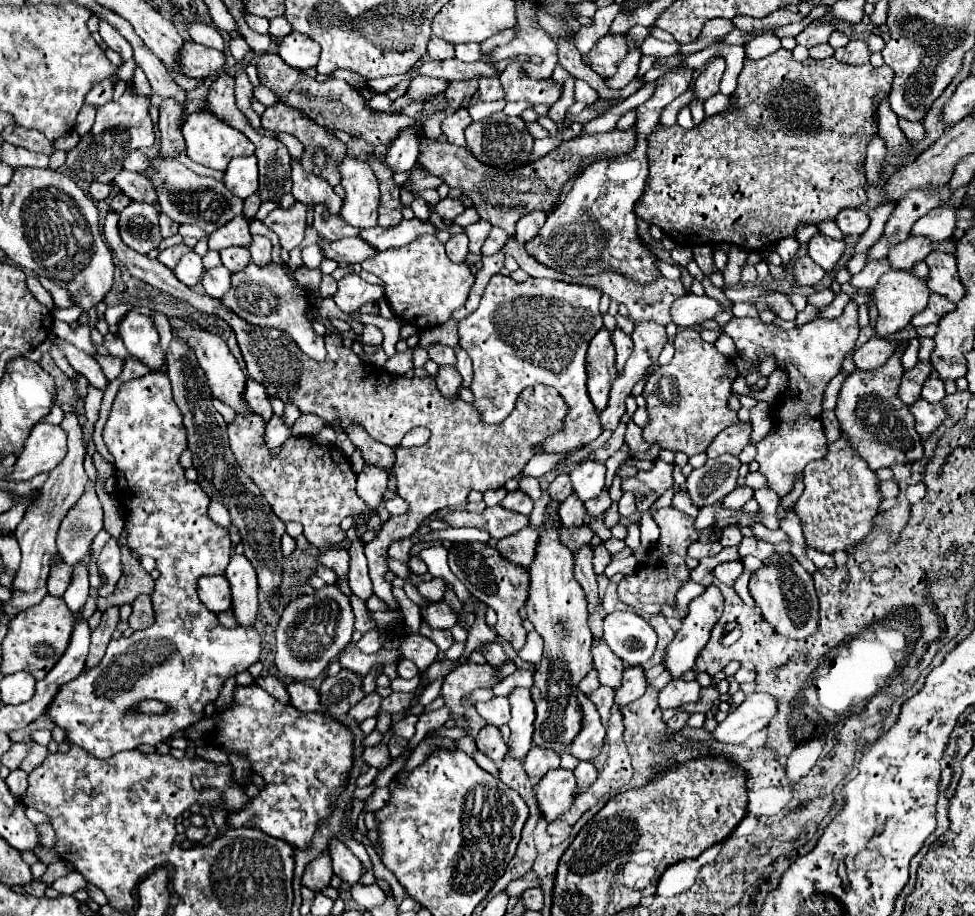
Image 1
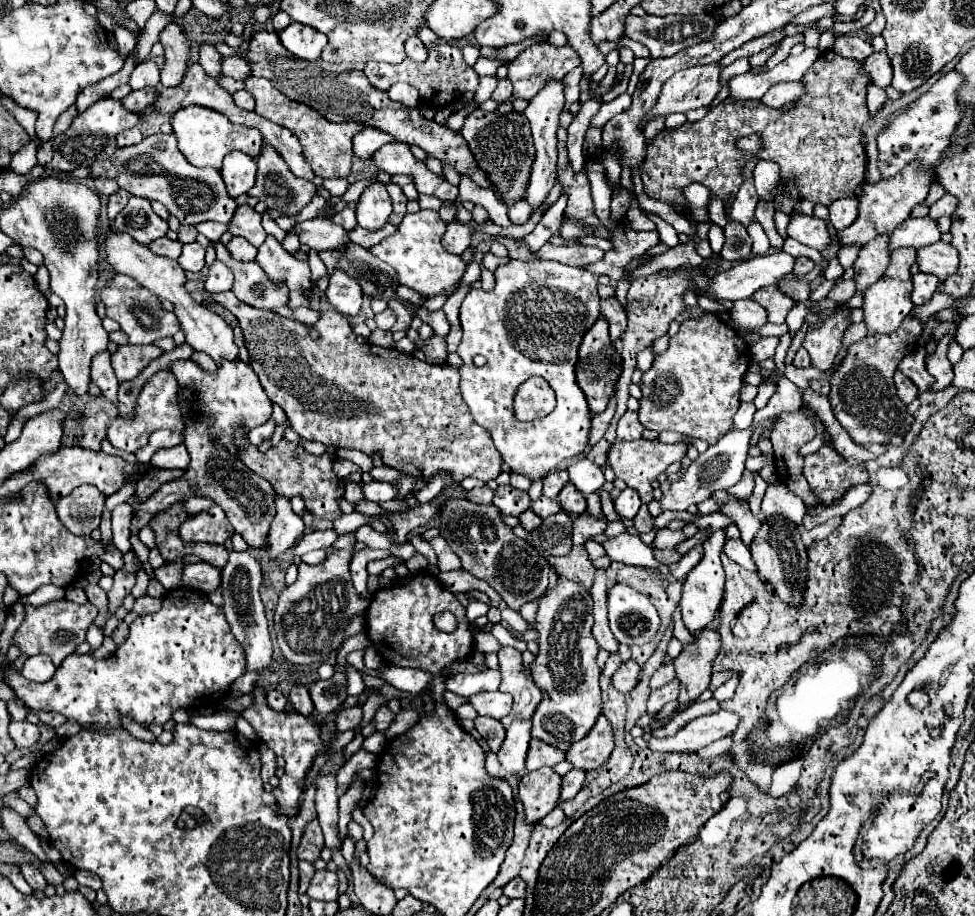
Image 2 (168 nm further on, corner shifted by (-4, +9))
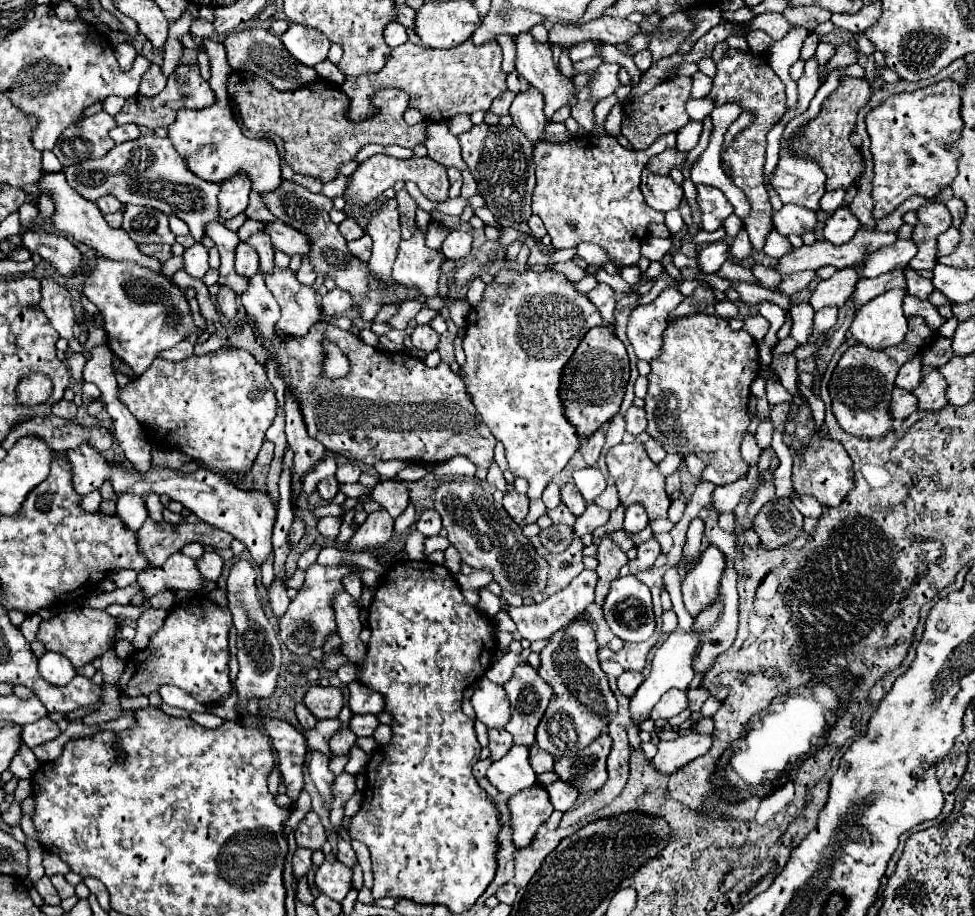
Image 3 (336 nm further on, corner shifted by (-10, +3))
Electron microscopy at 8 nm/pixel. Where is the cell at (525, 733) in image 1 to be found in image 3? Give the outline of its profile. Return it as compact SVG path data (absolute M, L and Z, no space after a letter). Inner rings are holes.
M513 745L503 759L491 763L491 767L487 769L487 779L499 793L509 797L533 787L535 773L529 765L529 749L523 745Z

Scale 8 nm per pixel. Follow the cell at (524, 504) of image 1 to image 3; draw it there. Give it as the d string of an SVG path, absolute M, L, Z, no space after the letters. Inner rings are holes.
M505 493L503 497L503 507L505 511L511 515L511 519L515 523L521 523L529 511L529 499L527 495L519 495L519 493Z

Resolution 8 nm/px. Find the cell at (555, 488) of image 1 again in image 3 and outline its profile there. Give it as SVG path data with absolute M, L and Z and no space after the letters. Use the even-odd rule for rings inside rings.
M549 483L543 491L543 503L547 505L547 509L555 509L559 503L561 503L561 497L559 497L559 485L557 483Z

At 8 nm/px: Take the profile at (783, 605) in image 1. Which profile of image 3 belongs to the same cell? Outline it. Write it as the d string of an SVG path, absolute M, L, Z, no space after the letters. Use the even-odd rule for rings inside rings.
M773 497L755 515L753 531L759 535L767 549L783 547L787 541L801 533L803 515L797 511L789 497Z

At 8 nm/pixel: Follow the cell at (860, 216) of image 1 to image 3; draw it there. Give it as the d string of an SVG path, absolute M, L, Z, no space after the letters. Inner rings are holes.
M839 207L825 223L823 229L823 237L825 241L833 243L833 245L843 245L847 243L859 229L859 221L857 217L853 217L853 213L847 207Z

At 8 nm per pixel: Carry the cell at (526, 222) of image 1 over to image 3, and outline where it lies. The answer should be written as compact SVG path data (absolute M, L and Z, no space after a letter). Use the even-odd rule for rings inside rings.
M519 33L513 37L513 43L515 43L515 49L517 49L517 71L535 87L543 93L545 97L545 117L551 117L559 107L567 105L567 99L573 95L573 83L561 75L557 69L555 69L555 63L553 63L553 51L551 47L545 43L539 43L535 41L529 33Z

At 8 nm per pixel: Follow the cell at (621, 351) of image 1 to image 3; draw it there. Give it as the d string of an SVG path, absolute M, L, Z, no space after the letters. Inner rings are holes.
M597 283L595 289L591 289L587 293L587 297L589 297L589 301L593 301L593 305L601 313L603 321L613 323L613 311L615 311L615 295L613 295L613 289L609 285L605 285L605 283Z

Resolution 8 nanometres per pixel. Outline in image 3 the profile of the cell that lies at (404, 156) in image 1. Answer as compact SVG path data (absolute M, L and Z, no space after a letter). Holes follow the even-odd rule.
M373 155L367 161L363 161L349 177L349 183L345 189L345 199L351 199L355 205L365 207L371 201L377 201L397 181L415 181L419 191L431 201L449 199L449 179L447 179L447 171L443 165L437 165L437 161L431 161L431 157L397 159L397 157L389 157L389 155Z

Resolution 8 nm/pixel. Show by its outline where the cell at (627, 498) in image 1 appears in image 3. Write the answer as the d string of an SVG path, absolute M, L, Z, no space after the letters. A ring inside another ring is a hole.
M631 505L627 511L625 511L625 523L623 523L623 529L627 533L639 533L647 527L649 523L649 517L645 513L645 509L641 505Z

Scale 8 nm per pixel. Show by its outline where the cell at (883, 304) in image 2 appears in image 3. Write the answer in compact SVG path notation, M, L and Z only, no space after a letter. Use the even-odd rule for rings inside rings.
M893 289L865 303L851 323L853 339L869 349L899 345L907 333L907 317L901 309L903 297L903 289Z

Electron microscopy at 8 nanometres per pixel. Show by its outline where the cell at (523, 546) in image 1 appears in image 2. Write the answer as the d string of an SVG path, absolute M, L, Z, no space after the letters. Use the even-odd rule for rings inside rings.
M527 509L527 511L519 517L519 521L521 521L521 527L523 527L527 533L533 533L533 531L541 525L541 519L539 519L531 509Z

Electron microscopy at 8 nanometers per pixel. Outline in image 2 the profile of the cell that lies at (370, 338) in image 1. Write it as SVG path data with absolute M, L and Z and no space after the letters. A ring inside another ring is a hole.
M385 309L383 313L375 315L375 323L379 329L391 329L395 325L395 315L391 309Z

